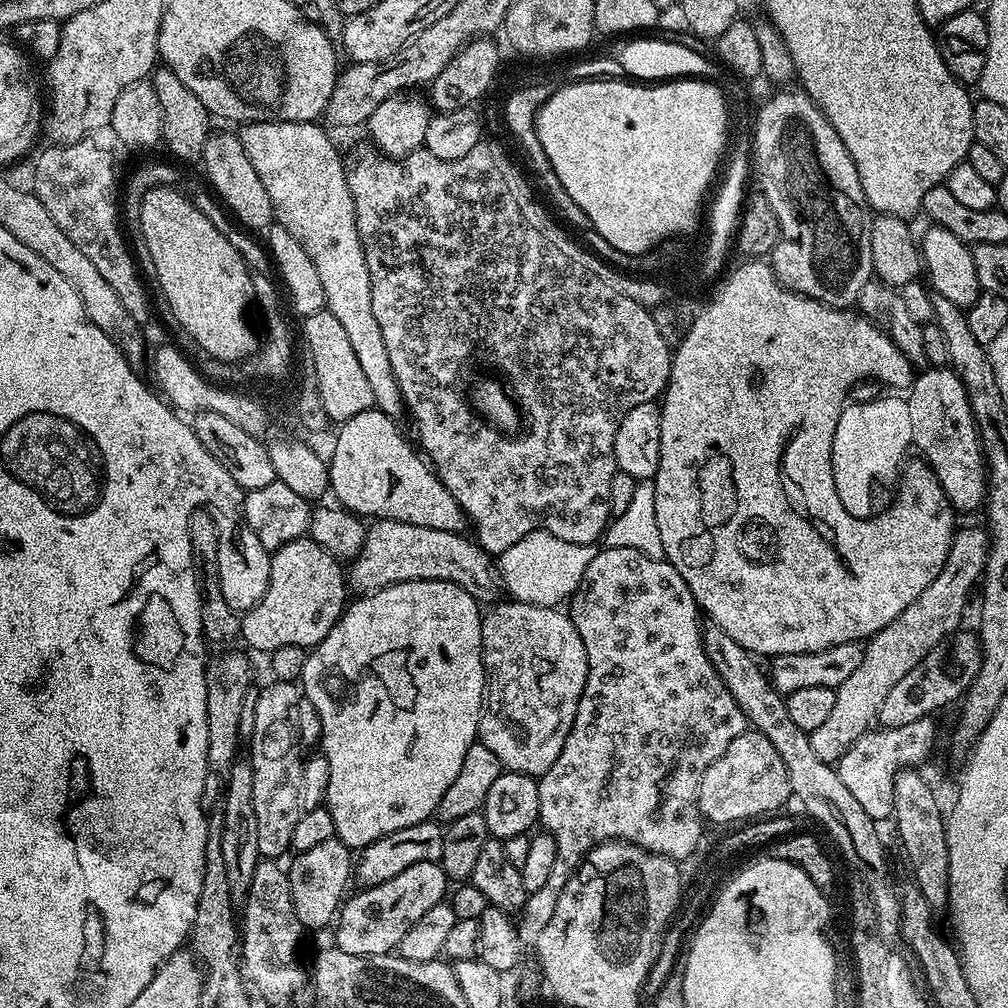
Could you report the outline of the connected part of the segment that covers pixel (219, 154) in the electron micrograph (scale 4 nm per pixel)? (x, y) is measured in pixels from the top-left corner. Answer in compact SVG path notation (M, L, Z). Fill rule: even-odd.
M213 131L209 135L204 147L203 164L204 172L212 183L211 191L219 197L222 204L224 199L225 206L236 215L238 223L245 224L248 228L261 228L261 230L267 229L273 223L270 194L266 194L266 186L262 186L262 178L258 178L250 158L246 158L246 150L242 150L242 142L235 131Z

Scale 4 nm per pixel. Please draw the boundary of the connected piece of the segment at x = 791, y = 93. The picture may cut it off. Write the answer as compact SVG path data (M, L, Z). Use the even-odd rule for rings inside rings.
M784 86L765 102L754 120L752 137L754 180L760 184L767 202L773 207L780 223L780 238L770 253L772 273L777 282L792 292L813 296L831 308L848 310L862 294L862 286L873 279L870 262L869 209L864 202L864 191L854 158L842 146L838 130L830 126L826 114L799 86Z

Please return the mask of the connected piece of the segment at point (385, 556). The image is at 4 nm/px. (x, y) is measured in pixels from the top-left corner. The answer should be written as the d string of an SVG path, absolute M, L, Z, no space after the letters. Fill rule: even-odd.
M376 520L367 525L368 533L364 539L362 550L350 564L350 588L356 594L377 592L389 588L391 584L401 584L411 580L441 580L462 586L478 602L495 601L496 595L502 592L502 581L498 575L497 565L475 539L459 536L448 528L431 528L430 526L414 526L410 522L397 520Z

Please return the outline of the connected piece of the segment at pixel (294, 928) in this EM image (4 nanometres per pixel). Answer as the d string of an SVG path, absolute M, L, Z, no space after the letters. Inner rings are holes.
M264 858L254 870L238 920L238 956L251 987L270 1003L284 1004L306 984L305 969L303 972L299 968L300 939L306 936L306 930L298 922L298 914L294 914L287 871L276 864L275 859Z

